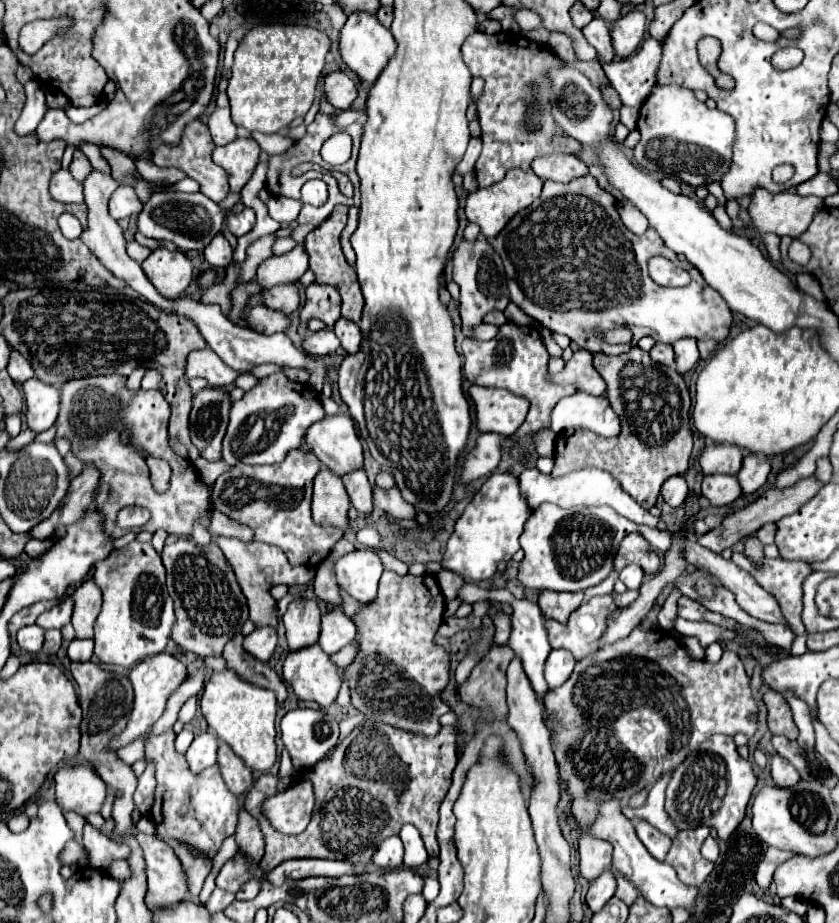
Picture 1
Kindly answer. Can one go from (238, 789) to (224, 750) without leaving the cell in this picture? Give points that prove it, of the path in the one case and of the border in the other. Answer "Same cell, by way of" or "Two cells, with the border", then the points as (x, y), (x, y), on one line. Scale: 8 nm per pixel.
Same cell, by way of (238, 788)

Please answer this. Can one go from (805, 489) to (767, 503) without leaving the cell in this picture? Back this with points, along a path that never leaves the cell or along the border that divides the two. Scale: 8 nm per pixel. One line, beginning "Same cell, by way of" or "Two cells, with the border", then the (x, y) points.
Same cell, by way of (786, 502)

